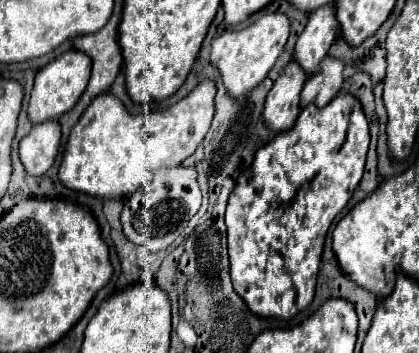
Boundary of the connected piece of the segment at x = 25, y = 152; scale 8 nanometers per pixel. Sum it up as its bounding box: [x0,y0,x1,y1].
[19,121,61,175]

